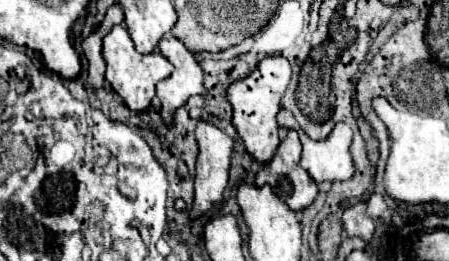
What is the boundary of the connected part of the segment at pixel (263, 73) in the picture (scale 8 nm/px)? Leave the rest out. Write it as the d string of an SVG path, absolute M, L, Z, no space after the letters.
M265 56L247 78L237 80L227 88L227 98L233 106L233 126L245 146L245 152L251 154L251 158L259 164L267 164L279 146L279 126L275 122L275 116L281 110L281 96L289 80L289 60L283 56Z

